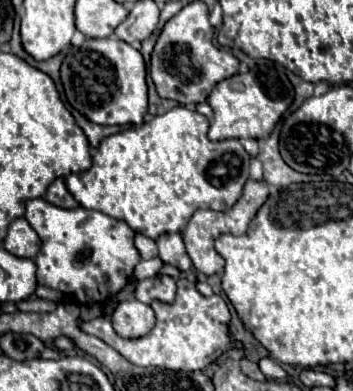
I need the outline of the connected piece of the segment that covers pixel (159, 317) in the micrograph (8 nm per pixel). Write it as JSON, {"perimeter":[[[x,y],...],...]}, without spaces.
{"perimeter":[[[182,278],[178,280],[178,296],[174,304],[162,304],[162,302],[152,302],[152,308],[156,312],[156,326],[152,332],[148,332],[142,338],[136,340],[126,340],[120,338],[112,326],[111,318],[106,314],[106,307],[102,307],[102,312],[98,318],[90,322],[82,322],[80,328],[86,334],[98,336],[104,340],[108,346],[118,350],[128,362],[136,366],[158,366],[158,368],[168,368],[168,370],[204,370],[208,364],[212,364],[224,350],[230,348],[230,336],[228,336],[228,322],[230,322],[230,312],[226,302],[220,296],[202,296],[194,282]]]}

